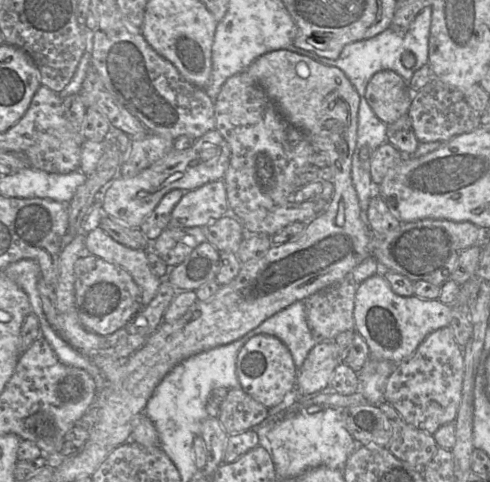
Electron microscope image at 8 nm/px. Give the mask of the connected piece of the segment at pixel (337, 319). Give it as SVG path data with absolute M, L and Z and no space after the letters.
M348 275L343 280L324 288L303 300L307 324L317 343L333 341L338 334L348 330L355 330L354 306L358 285L359 284L355 282L352 276Z

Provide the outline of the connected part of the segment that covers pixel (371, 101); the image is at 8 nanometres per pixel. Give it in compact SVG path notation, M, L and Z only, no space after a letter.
M381 71L370 79L365 98L378 119L390 125L408 113L412 92L399 75Z

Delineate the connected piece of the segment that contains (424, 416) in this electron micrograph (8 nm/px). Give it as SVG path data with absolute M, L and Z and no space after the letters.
M449 326L440 328L430 333L412 355L395 366L386 382L383 400L390 404L407 424L433 435L441 426L454 423L457 418L462 399L464 372L463 348L456 342Z

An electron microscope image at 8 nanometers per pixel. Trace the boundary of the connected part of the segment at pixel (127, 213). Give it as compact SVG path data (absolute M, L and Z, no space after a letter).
M216 129L210 130L196 139L192 147L181 151L172 149L132 178L116 176L100 195L103 214L130 228L139 228L166 193L174 189L187 192L223 179L229 160L228 143Z

